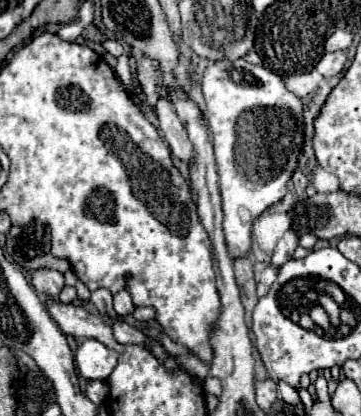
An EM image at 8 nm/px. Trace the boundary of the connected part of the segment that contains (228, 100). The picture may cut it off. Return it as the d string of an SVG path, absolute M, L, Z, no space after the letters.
M222 57L220 61L210 63L202 73L202 93L206 101L206 119L212 131L212 145L220 175L220 193L224 205L224 233L230 255L244 257L252 247L252 221L266 211L270 205L278 203L286 195L286 181L292 177L298 155L302 153L304 143L304 123L302 123L302 101L286 89L284 81L260 67L252 65L246 59L230 61Z

